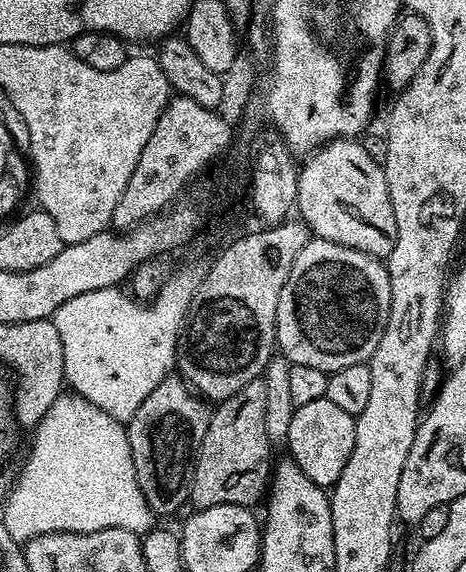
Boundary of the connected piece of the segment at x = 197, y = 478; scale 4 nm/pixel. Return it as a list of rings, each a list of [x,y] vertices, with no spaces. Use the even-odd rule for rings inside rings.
[[[258,380],[239,388],[235,396],[216,403],[209,415],[207,436],[197,453],[193,469],[193,487],[189,493],[192,505],[256,507],[256,502],[266,497],[271,482],[271,443],[267,436],[267,388]]]

